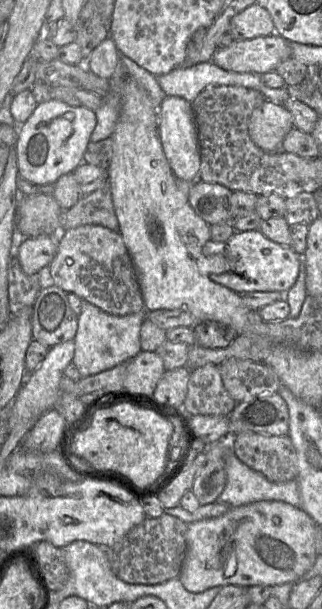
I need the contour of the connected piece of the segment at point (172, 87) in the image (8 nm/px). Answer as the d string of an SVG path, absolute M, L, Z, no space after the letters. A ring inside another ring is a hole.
M202 62L189 66L180 66L171 72L158 76L157 82L167 96L179 96L192 103L197 95L209 85L241 86L259 91L266 100L283 105L290 98L288 87L269 88L261 81L261 75L256 73L240 73L224 70L211 62Z

